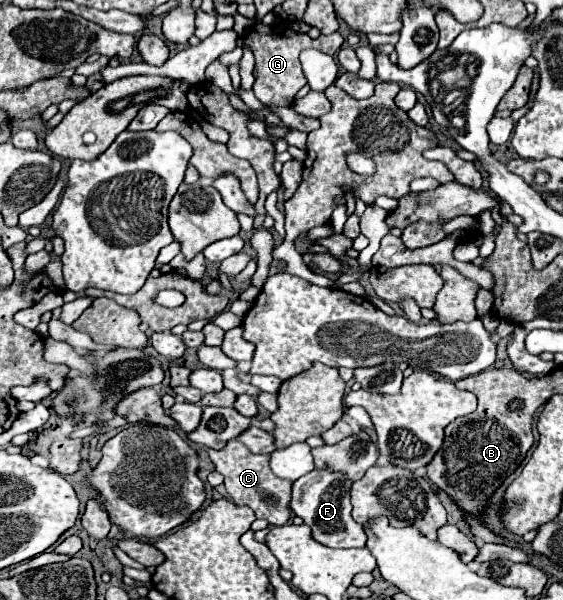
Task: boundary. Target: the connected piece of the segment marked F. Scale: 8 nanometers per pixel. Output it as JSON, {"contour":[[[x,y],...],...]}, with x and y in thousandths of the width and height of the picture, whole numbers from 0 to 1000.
{"contour":[[[556,783],[520,807],[517,850],[556,883],[556,897],[584,913],[645,913],[652,903],[645,877],[623,863],[620,813],[623,803],[588,783]]]}

